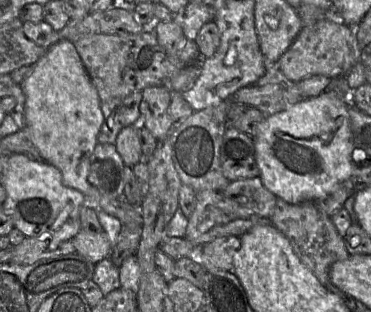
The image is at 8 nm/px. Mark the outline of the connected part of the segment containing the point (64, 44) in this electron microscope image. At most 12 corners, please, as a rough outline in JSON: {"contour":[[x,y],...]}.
{"contour":[[73,42],[21,86],[23,129],[63,185],[122,225],[140,206],[88,181],[105,120]]}

